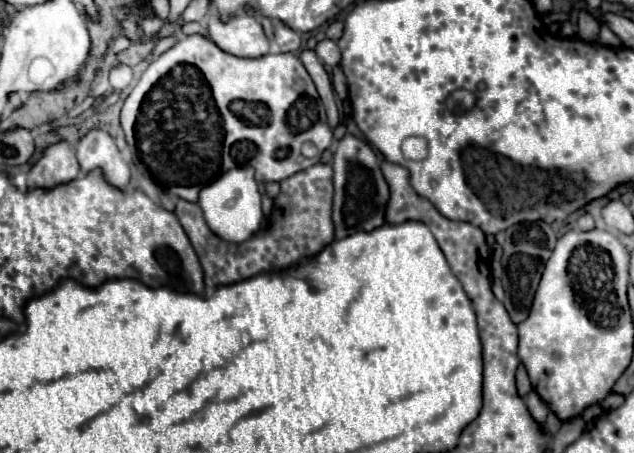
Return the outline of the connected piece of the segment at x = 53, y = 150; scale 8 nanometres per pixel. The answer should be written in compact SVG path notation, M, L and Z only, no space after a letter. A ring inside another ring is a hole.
M57 142L45 150L41 160L27 174L27 188L51 190L55 186L73 182L81 174L75 152L67 142Z

